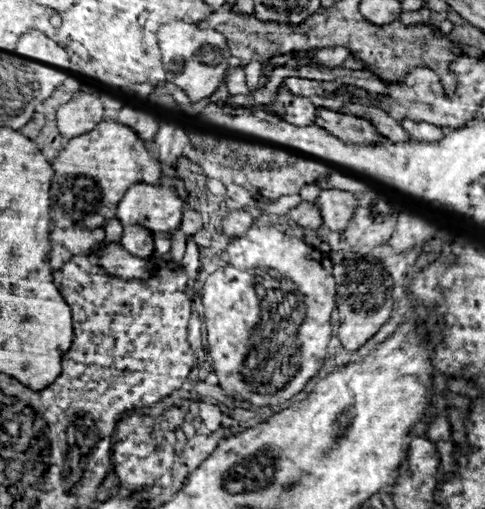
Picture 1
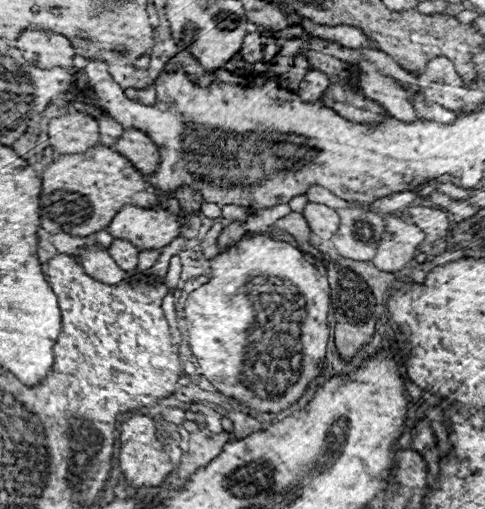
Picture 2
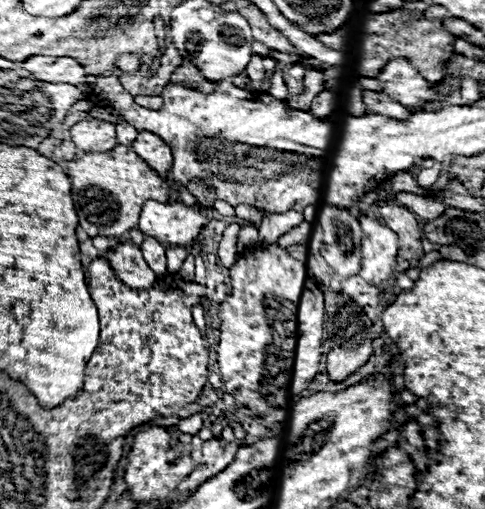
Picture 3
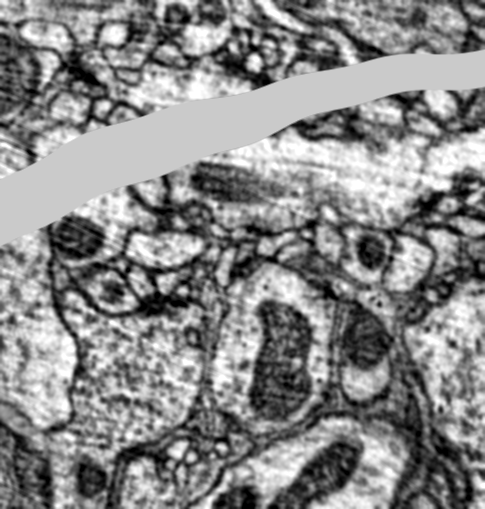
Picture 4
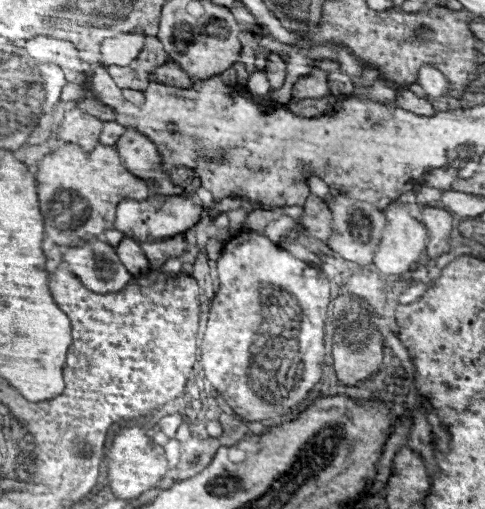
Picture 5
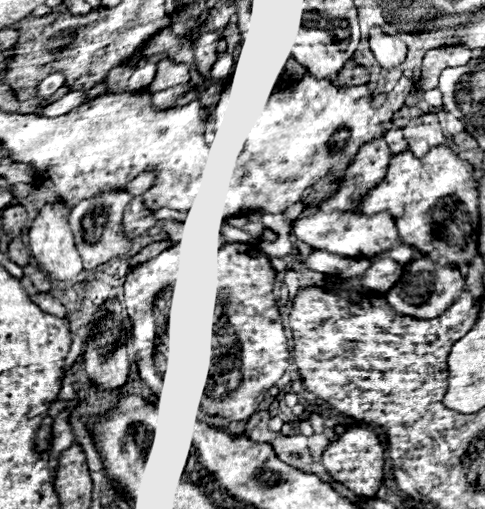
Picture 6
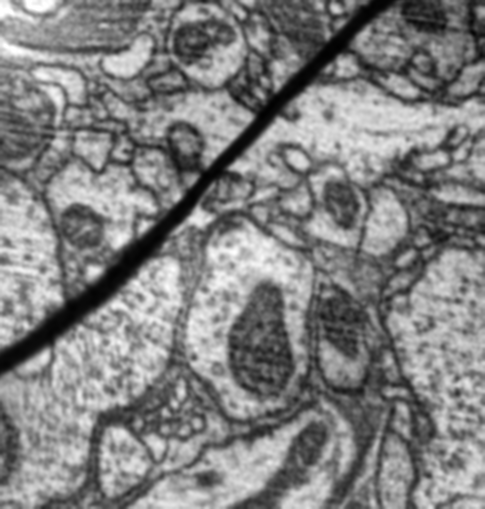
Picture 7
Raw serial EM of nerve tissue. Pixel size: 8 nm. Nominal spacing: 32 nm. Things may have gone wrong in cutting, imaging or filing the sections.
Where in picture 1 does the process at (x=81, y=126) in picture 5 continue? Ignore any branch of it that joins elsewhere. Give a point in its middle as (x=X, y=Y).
(x=83, y=115)

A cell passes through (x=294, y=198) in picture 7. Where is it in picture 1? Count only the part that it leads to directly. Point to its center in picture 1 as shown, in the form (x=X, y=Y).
(x=338, y=209)

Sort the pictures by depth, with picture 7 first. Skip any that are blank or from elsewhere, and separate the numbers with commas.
7, 6, 5, 4, 3, 2, 1

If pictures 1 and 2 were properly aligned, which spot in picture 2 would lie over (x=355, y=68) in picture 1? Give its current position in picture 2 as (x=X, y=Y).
(x=373, y=48)

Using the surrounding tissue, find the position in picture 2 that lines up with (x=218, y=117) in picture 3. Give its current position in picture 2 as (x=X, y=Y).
(x=211, y=113)

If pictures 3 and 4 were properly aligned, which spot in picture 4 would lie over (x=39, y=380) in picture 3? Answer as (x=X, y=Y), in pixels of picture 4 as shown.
(x=27, y=402)

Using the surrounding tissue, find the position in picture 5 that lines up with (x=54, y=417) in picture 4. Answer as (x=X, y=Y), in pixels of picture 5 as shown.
(x=45, y=388)

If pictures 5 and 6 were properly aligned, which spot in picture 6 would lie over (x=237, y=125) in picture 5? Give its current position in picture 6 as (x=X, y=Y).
(x=270, y=130)

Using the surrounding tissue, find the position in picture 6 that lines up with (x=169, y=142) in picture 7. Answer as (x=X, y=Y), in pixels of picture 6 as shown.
(x=353, y=142)

